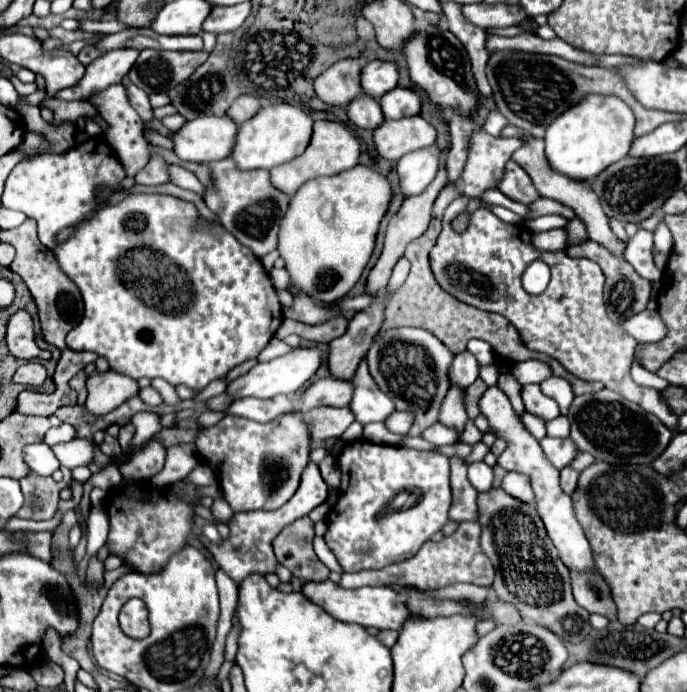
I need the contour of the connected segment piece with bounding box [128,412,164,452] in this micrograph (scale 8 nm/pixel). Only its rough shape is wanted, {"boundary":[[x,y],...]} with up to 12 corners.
{"boundary":[[153,412],[134,415],[135,434],[129,452],[164,429],[161,416]]}

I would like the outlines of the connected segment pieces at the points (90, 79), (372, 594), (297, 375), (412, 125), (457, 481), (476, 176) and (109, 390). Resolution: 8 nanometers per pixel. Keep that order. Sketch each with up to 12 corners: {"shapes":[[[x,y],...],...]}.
{"shapes":[[[114,49],[96,57],[76,87],[54,99],[88,99],[122,81],[140,51]],[[306,583],[334,619],[398,631],[406,599],[390,587]],[[298,347],[228,385],[234,399],[296,393],[322,351]],[[420,115],[386,119],[374,131],[380,157],[402,155],[436,141]],[[452,457],[450,519],[476,521],[478,491],[466,463]],[[476,133],[462,173],[464,195],[496,189],[522,147]],[[106,371],[88,379],[86,409],[104,417],[138,393],[138,383]]]}

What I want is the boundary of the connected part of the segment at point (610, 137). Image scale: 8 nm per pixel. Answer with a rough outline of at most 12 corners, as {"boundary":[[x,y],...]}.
{"boundary":[[586,95],[546,129],[550,165],[592,179],[626,157],[634,113]]}

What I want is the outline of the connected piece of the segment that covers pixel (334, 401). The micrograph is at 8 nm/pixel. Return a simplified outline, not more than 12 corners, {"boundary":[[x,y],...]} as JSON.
{"boundary":[[318,379],[300,397],[300,411],[346,407],[352,381]]}

